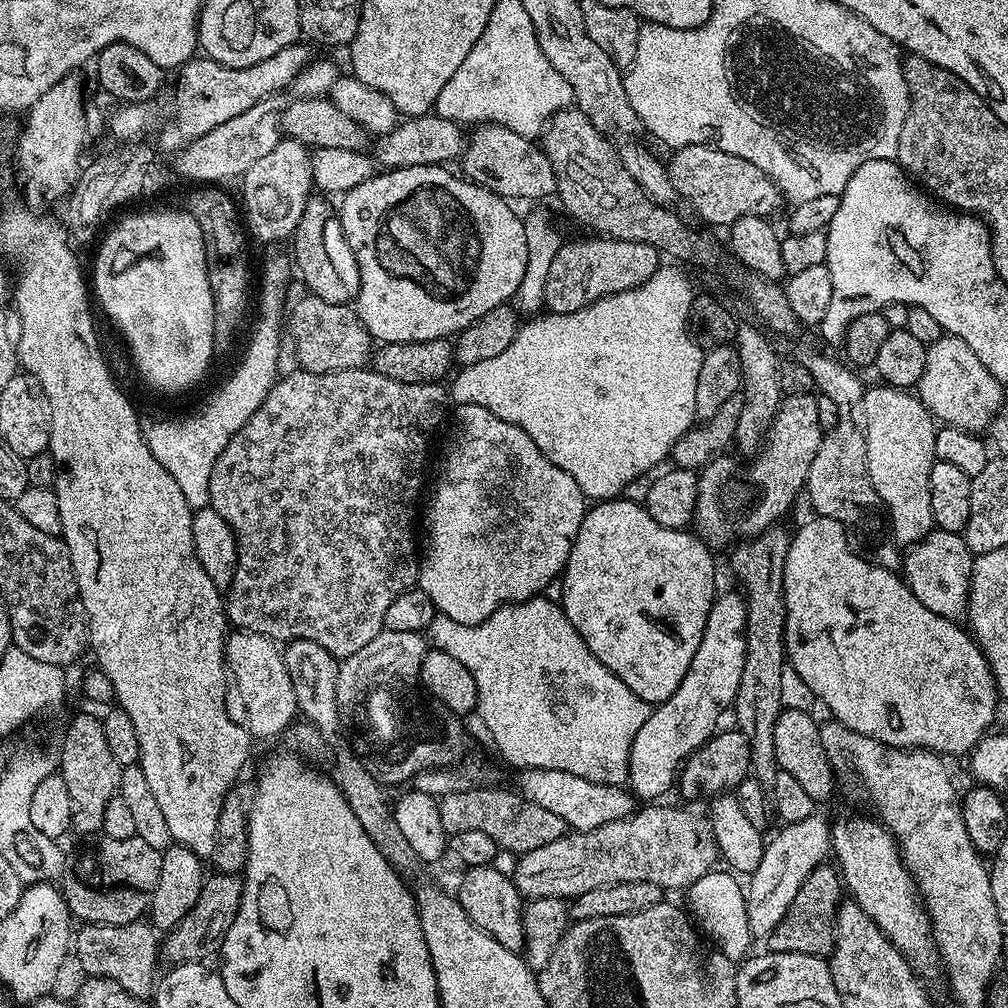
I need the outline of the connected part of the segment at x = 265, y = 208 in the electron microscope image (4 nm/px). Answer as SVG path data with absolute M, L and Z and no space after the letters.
M281 139L280 143L274 146L274 150L270 150L270 154L258 158L258 162L254 162L254 166L244 172L242 183L242 220L251 239L261 240L264 244L276 244L284 239L287 241L294 236L303 210L314 192L312 152L308 145L300 140Z

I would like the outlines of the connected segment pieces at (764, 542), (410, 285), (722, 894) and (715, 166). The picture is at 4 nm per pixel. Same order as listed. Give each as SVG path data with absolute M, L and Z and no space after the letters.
M784 526L770 527L760 536L741 540L731 549L732 572L740 583L738 588L746 606L746 666L742 666L742 678L738 682L734 705L735 727L748 739L752 755L751 775L765 790L774 786L774 778L778 771L774 754L774 726L785 703L784 627L788 611L784 605L784 571L793 533L780 527Z
M439 164L380 170L366 182L354 186L354 190L343 193L341 200L344 201L338 204L338 217L342 230L345 231L350 249L353 250L354 258L357 259L358 270L361 272L361 288L356 294L354 307L373 341L393 344L394 342L426 342L455 337L486 314L490 314L490 310L509 303L513 299L511 296L521 291L522 274L526 274L526 230L522 216L512 209L515 207L505 197L494 194L489 188L484 188L480 184L472 183L463 175L455 176L454 173L447 172L448 170L447 167Z
M713 870L702 874L698 882L694 882L686 889L686 908L691 919L698 925L699 931L714 945L715 951L734 962L740 962L749 955L748 947L754 943L750 918L746 918L746 892L741 881L739 884L731 871L720 871Z
M708 144L682 146L671 156L672 161L669 159L666 167L677 197L685 200L708 224L731 226L743 216L771 217L772 211L782 204L780 187L762 174L754 162L746 162L746 158L726 154L726 150L711 148Z

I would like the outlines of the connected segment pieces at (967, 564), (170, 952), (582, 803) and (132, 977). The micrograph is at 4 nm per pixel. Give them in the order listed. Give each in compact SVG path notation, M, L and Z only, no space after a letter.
M933 530L924 539L919 540L917 544L911 545L903 553L902 579L914 594L914 598L918 598L918 602L922 602L922 606L926 610L930 610L932 615L960 622L968 615L968 588L972 584L973 559L974 554L966 546L966 542L961 533Z
M212 874L207 877L202 886L202 894L198 898L198 902L188 911L186 918L182 918L182 922L178 922L162 940L162 956L169 961L169 965L177 964L198 964L207 961L207 956L215 957L219 953L220 948L224 944L226 934L230 934L230 926L234 926L234 918L238 914L238 906L242 898L242 890L244 889L243 879L236 874Z
M526 768L519 773L518 791L534 806L543 806L562 818L562 822L578 832L589 832L606 822L618 821L635 811L635 797L621 785L596 784L586 778L578 778L578 774L570 774L566 770L542 770Z
M141 918L129 924L84 924L77 927L74 932L74 960L75 956L85 977L110 978L114 982L118 982L118 986L122 986L122 990L141 998L153 995L154 985L158 980L158 971L156 972L158 932L147 919Z

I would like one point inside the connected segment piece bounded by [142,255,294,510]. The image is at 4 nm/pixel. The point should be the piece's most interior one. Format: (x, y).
(188, 446)

